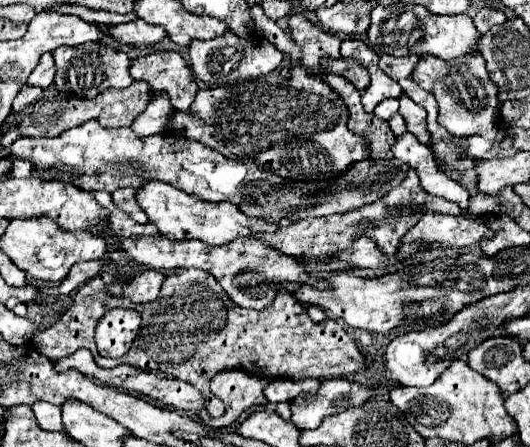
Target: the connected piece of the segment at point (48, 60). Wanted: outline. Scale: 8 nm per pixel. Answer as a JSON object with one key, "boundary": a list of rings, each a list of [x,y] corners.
{"boundary":[[[43,53],[39,65],[35,67],[35,71],[29,75],[29,85],[37,85],[37,87],[49,87],[53,83],[53,75],[55,75],[55,65],[53,65],[53,55],[51,53]]]}

